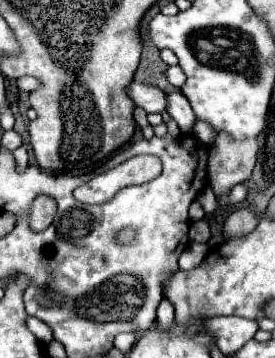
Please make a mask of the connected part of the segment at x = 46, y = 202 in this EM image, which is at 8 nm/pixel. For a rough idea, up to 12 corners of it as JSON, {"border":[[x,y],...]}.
{"border":[[37,197],[29,225],[43,231],[55,217],[55,201]]}

